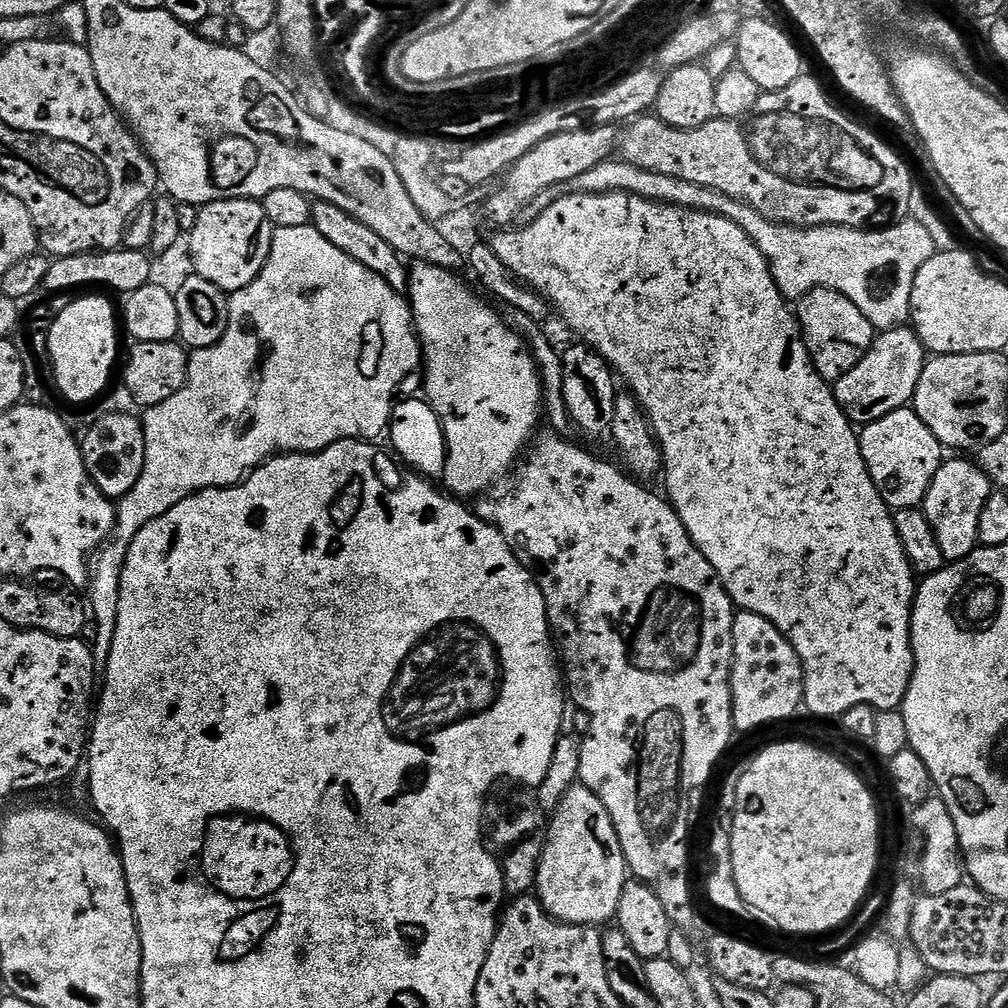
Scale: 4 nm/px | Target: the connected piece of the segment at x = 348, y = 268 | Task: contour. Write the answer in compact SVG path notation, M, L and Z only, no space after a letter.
M311 224L275 229L272 233L272 245L266 266L262 266L258 278L254 278L254 282L250 282L250 286L229 295L228 305L230 306L230 322L226 326L226 334L222 334L222 338L214 346L195 349L189 355L188 381L182 386L182 390L178 390L178 394L166 398L166 402L147 409L143 413L146 462L142 466L142 478L138 478L134 490L119 497L116 504L114 539L103 545L91 557L86 604L90 609L90 619L98 624L98 640L90 645L97 669L104 670L108 667L110 650L114 642L114 630L118 626L118 602L122 586L120 575L126 562L128 546L138 534L138 530L142 530L142 526L146 526L154 518L166 514L166 510L170 510L175 504L182 502L188 496L193 496L196 492L205 492L208 488L230 488L233 484L241 483L249 472L256 471L264 461L271 460L277 454L290 452L315 454L323 448L330 447L331 444L337 444L340 440L379 441L379 436L383 437L387 433L389 424L392 423L392 405L397 399L396 391L399 390L400 383L415 368L417 371L422 364L420 338L416 335L416 324L412 321L411 304L401 293L386 286L386 282L382 282L382 278L378 278L378 274L366 270L366 266L362 266L362 262L354 262L354 258L350 258L350 254L346 254L342 250L338 250L338 246L326 242L326 238L322 238L322 234L318 234L318 230Z

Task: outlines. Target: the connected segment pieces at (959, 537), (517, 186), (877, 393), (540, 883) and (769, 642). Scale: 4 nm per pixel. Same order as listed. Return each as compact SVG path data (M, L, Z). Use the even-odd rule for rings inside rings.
M951 458L941 463L938 474L930 482L922 510L938 538L938 546L942 546L945 561L964 560L978 547L978 514L982 514L982 506L986 506L993 492L994 485L979 463Z
M612 126L583 128L566 134L554 134L542 142L538 142L538 146L534 146L534 150L530 150L530 154L522 154L522 158L518 158L518 162L508 169L502 180L504 185L489 198L488 205L484 208L489 222L500 224L496 226L511 225L508 223L515 218L516 211L524 203L525 207L537 196L547 193L549 191L547 188L552 188L555 184L571 185L572 180L578 178L578 174L586 174L586 170L594 170L594 166L598 166L598 162L609 159L617 148L618 132Z
M900 325L885 329L873 340L871 350L862 362L834 382L835 400L853 425L872 424L915 399L918 378L927 360L927 349L914 328Z
M573 784L551 813L547 828L534 887L540 905L564 924L601 926L615 921L618 902L630 873L622 854L622 842L618 842L618 830L614 830L614 822L610 822L602 798L585 784ZM592 828L600 828L600 840Z
M743 610L734 615L734 658L730 674L732 727L737 733L752 732L801 711L804 702L802 662L790 642L762 614Z

